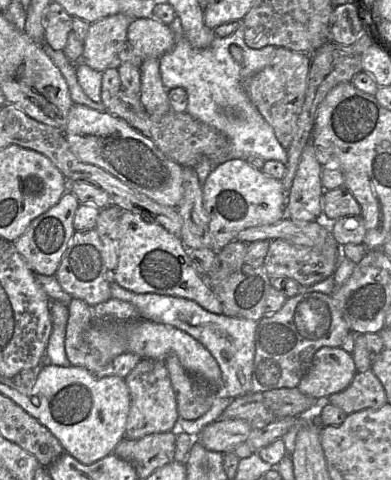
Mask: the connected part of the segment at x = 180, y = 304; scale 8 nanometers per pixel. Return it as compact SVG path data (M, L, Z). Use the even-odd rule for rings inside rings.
M116 282L110 283L113 298L131 303L141 318L155 323L175 327L199 341L214 357L222 375L222 390L211 408L195 420L186 420L179 416L176 422L176 447L174 460L185 463L195 436L208 424L221 418L231 399L251 392L252 370L255 355L255 332L257 321L214 314L203 309L196 302L182 297L158 295L155 293L137 294L128 291Z

